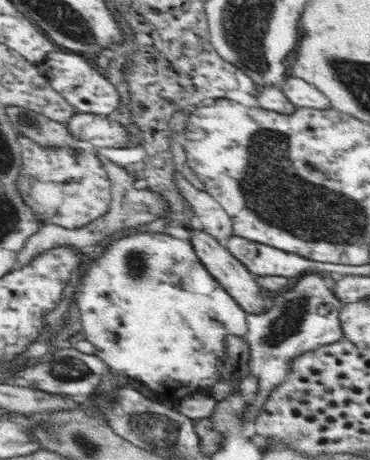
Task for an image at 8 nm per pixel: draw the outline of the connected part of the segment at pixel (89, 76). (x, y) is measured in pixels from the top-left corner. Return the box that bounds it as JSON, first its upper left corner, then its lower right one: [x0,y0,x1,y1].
[37,52,120,117]

